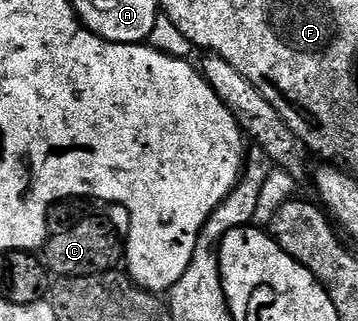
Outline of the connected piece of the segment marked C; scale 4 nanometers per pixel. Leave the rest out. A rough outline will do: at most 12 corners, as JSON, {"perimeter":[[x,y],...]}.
{"perimeter":[[56,202],[45,265],[59,278],[124,261],[129,212],[116,202]]}

